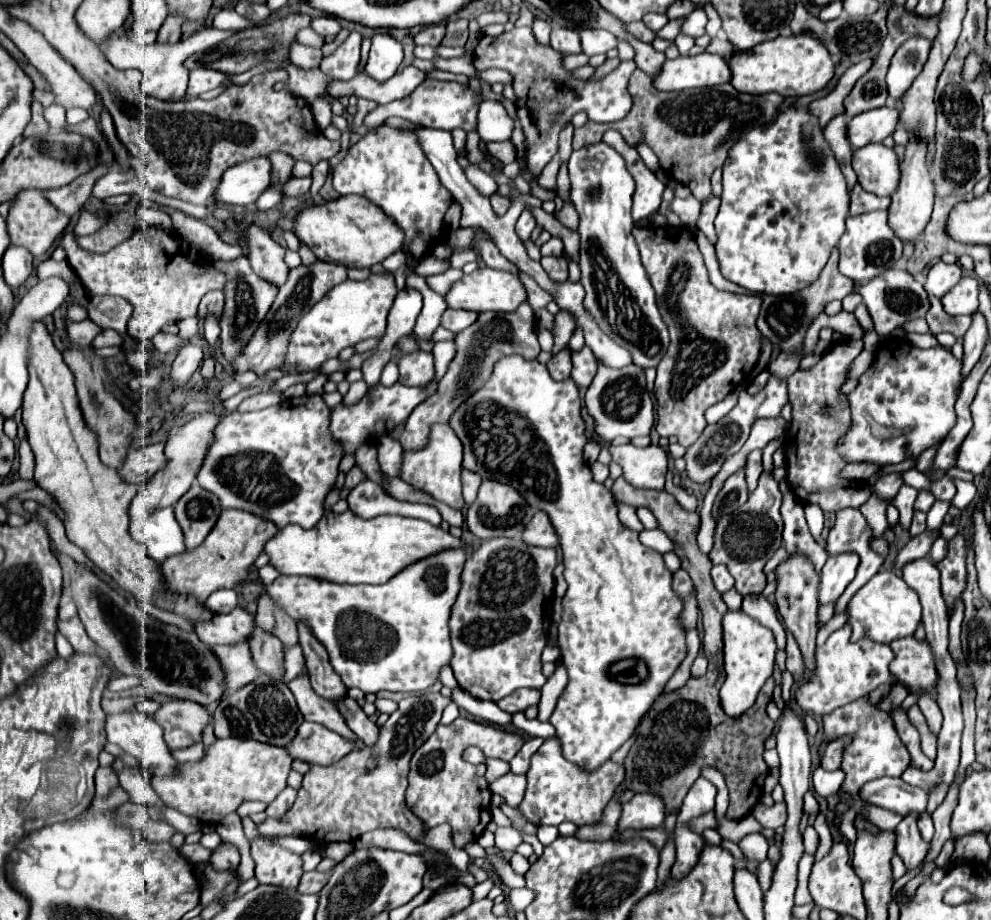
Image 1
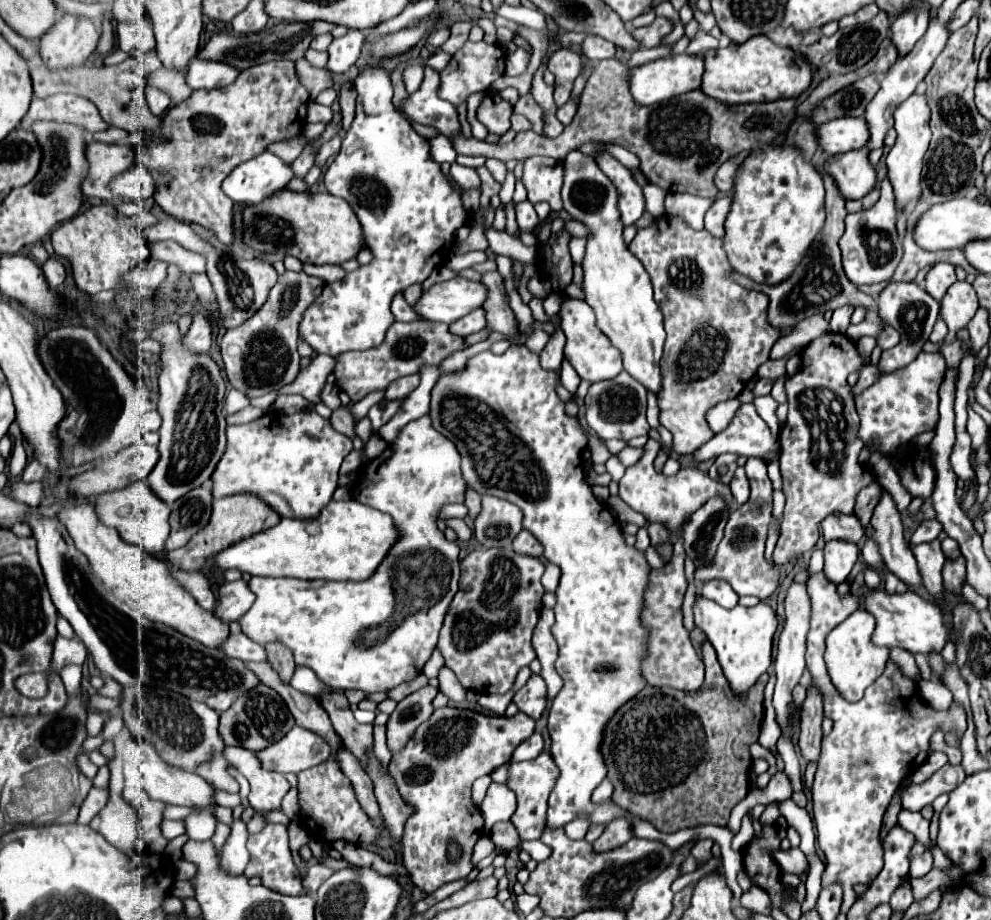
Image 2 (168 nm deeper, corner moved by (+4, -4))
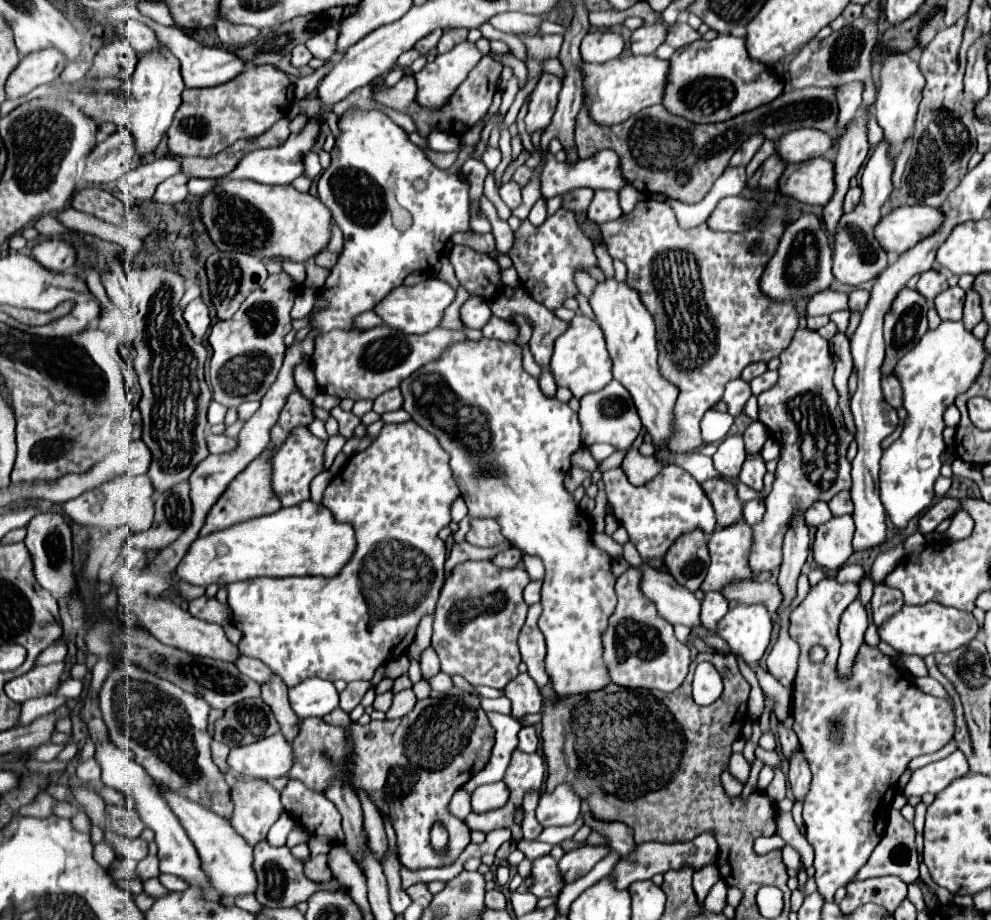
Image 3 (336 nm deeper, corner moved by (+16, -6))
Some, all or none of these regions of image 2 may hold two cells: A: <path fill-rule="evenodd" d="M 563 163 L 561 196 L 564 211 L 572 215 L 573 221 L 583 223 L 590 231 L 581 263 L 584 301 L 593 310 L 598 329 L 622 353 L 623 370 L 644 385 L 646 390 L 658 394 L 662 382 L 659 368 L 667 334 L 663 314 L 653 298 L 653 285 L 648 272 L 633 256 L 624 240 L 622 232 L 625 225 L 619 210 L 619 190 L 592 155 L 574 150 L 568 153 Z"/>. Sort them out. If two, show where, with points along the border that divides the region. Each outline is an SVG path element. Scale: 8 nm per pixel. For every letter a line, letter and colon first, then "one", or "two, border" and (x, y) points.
A: one

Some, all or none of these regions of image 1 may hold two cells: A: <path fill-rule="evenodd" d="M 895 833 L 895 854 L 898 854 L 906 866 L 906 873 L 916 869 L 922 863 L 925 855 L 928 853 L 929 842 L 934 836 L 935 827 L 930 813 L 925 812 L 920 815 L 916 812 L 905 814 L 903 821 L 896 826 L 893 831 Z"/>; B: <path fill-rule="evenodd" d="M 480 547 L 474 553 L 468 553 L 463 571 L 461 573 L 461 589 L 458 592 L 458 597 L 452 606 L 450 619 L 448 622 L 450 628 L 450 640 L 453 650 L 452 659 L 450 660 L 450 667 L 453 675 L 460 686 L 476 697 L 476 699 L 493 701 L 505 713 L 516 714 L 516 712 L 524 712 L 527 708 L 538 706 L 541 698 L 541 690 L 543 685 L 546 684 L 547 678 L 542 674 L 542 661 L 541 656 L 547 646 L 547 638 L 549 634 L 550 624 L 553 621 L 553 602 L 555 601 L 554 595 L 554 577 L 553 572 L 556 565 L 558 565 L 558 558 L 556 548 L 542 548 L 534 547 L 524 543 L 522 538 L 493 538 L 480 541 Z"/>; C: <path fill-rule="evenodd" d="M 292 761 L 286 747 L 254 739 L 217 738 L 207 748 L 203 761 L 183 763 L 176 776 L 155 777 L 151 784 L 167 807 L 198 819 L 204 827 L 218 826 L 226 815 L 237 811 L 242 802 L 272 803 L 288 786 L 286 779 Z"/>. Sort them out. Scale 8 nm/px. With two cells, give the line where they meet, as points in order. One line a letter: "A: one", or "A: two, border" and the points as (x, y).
A: two, border (920, 815), (916, 820), (917, 829), (921, 838), (928, 842)
B: two, border (540, 690), (520, 687), (495, 702)
C: one

